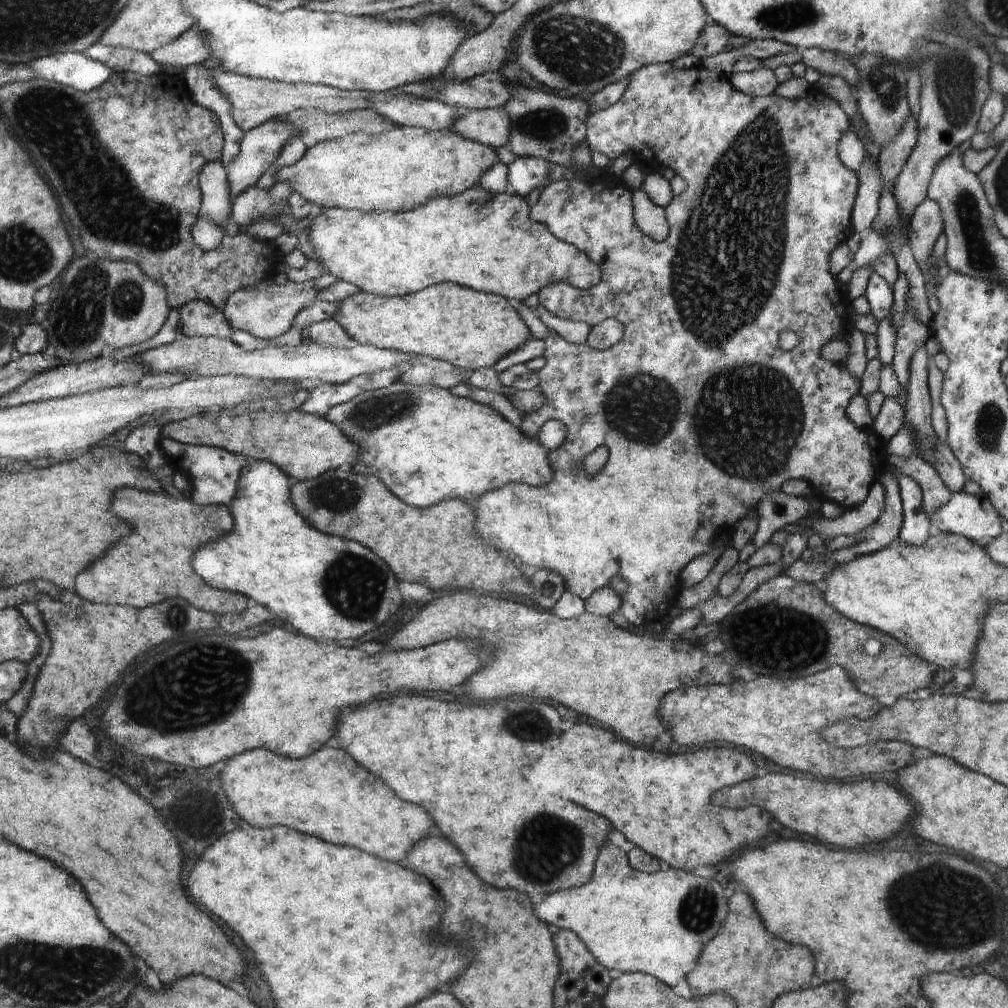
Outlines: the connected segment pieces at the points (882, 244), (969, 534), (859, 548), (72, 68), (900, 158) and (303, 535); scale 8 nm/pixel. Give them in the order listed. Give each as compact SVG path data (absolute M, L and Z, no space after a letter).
M870 228L870 230L863 235L860 248L858 248L858 252L854 254L854 261L838 275L840 283L844 286L848 286L855 269L867 265L873 266L877 260L880 260L880 258L886 256L886 254L891 254L887 248L886 240Z
M961 491L930 517L933 532L956 534L980 547L988 547L1002 534L1001 518L986 496Z
M889 469L883 471L878 478L885 491L885 508L878 519L868 528L867 536L855 546L832 551L828 558L836 564L849 564L862 555L870 555L899 541L899 533L903 524L903 505L898 478Z
M61 53L36 60L34 70L46 81L91 92L111 81L113 69L85 53Z
M911 116L899 136L892 143L882 146L877 170L884 186L896 181L902 173L903 167L918 144L918 137L918 122Z
M248 459L248 463L243 467L242 478L240 478L240 493L236 496L234 506L232 506L232 512L235 516L235 522L237 528L226 537L223 537L220 541L209 543L204 546L197 554L195 559L195 570L210 584L212 587L219 589L225 589L226 591L233 591L234 593L242 594L248 600L254 600L258 602L264 609L272 612L277 619L284 623L285 626L294 627L297 632L302 633L309 638L360 638L362 634L374 631L376 624L378 627L382 626L386 620L390 619L392 614L398 612L400 604L402 604L402 596L397 590L396 578L392 574L392 570L387 564L382 562L382 559L375 554L374 551L370 551L367 547L356 543L354 540L344 540L343 537L336 537L335 535L328 535L311 527L310 524L302 518L298 511L295 510L294 499L292 499L292 485L293 482L279 467L272 465L265 461L254 461Z

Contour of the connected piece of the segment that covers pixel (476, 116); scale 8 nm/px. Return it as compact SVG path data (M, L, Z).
M472 109L460 111L452 131L463 138L491 147L508 146L510 120L503 109Z

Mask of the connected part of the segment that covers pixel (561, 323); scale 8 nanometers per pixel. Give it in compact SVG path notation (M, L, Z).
M538 306L534 314L542 320L542 323L555 334L558 334L565 343L584 345L592 327L585 323L560 319L550 314L543 306Z

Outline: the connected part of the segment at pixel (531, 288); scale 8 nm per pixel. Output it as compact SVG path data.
M480 184L454 198L436 198L412 212L362 211L330 207L308 226L309 240L320 265L339 280L356 285L360 291L382 297L404 296L438 282L460 282L480 292L500 294L506 299L523 302L532 294L553 283L570 283L579 290L601 282L600 266L590 262L568 242L555 238L550 228L530 218L531 205L520 195L504 192L492 195Z

